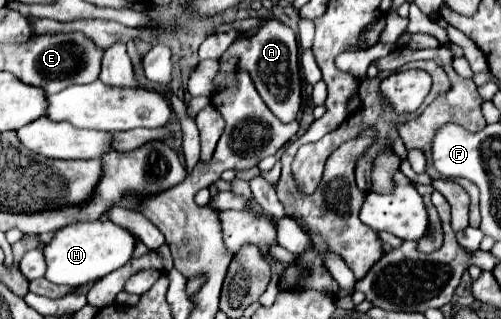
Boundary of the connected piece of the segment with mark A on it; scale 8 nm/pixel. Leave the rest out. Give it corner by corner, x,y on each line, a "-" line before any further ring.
277,21
265,23
257,35
251,39
239,39
233,43
223,59
229,55
239,57
239,69
247,69
255,81
255,87
265,101
265,105
275,113
275,117
283,123
291,123
299,117
303,109
303,97
301,97
301,69
299,69
299,59
297,59
297,39
295,33

